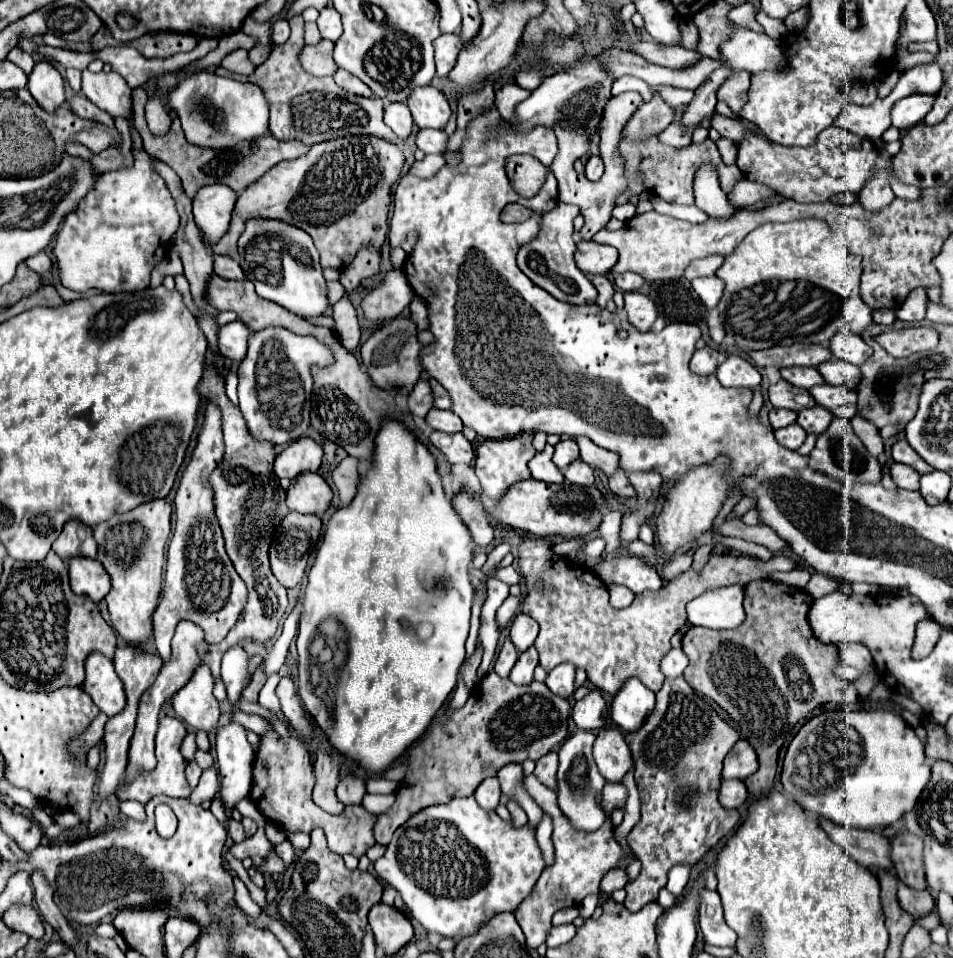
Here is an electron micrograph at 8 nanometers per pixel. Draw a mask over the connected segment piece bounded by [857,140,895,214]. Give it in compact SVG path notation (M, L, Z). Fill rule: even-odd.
M877 140L875 144L877 144L877 150L881 152L881 160L877 162L877 176L873 176L873 178L869 180L869 184L865 184L865 188L863 188L863 190L859 192L859 196L857 196L857 198L859 198L859 204L861 204L867 212L871 212L871 214L883 210L885 206L889 206L889 204L895 200L895 194L891 192L889 180L887 180L887 178L889 178L887 166L889 166L891 158L885 156L883 150L881 150L883 140Z

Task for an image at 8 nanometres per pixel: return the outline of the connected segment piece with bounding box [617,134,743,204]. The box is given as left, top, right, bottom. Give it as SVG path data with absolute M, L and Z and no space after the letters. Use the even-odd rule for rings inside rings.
M649 136L645 140L631 140L625 138L619 144L621 154L627 160L625 166L625 174L629 176L629 188L625 192L625 196L617 198L617 204L627 204L631 196L639 196L641 192L653 192L659 198L663 198L665 202L675 202L675 204L693 204L693 176L699 168L701 162L715 162L715 166L719 168L719 180L721 180L721 188L725 192L731 192L733 186L737 184L737 180L743 178L741 170L733 164L727 166L721 160L721 154L717 150L717 144L707 138L699 144L689 144L685 148L673 148L673 146L665 146L659 142L659 136Z

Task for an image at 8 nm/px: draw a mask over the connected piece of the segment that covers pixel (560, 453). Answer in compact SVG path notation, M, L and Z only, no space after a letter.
M563 438L563 440L559 440L559 444L555 446L555 454L553 454L553 464L559 468L559 470L563 470L563 468L567 468L573 460L577 460L579 458L579 448L577 448L577 444L575 444L575 440L573 438Z

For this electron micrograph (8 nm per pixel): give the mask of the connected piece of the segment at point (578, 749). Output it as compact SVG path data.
M579 730L577 734L569 736L563 746L559 748L559 770L557 770L557 796L559 796L559 808L563 810L563 814L571 820L571 824L577 830L585 830L585 832L593 832L597 830L603 820L605 814L601 810L601 790L605 786L605 778L599 774L593 754L593 732L587 730Z

